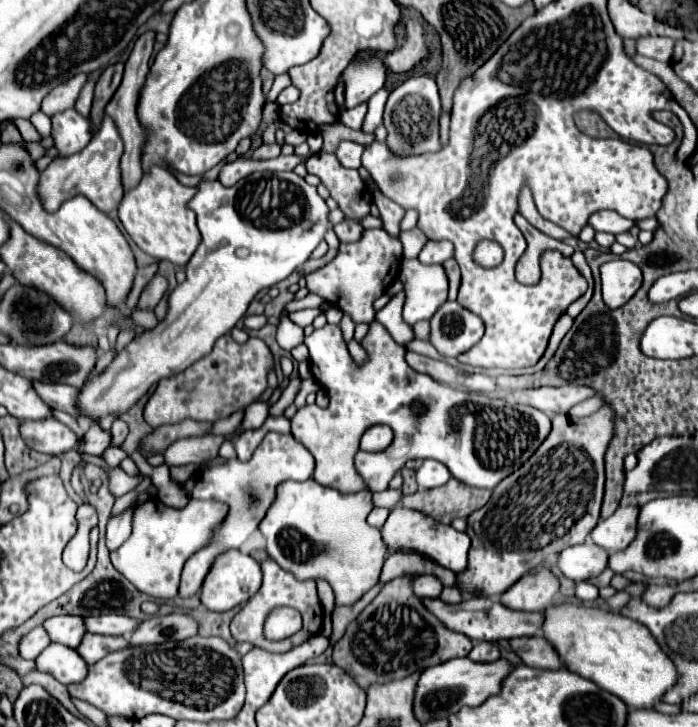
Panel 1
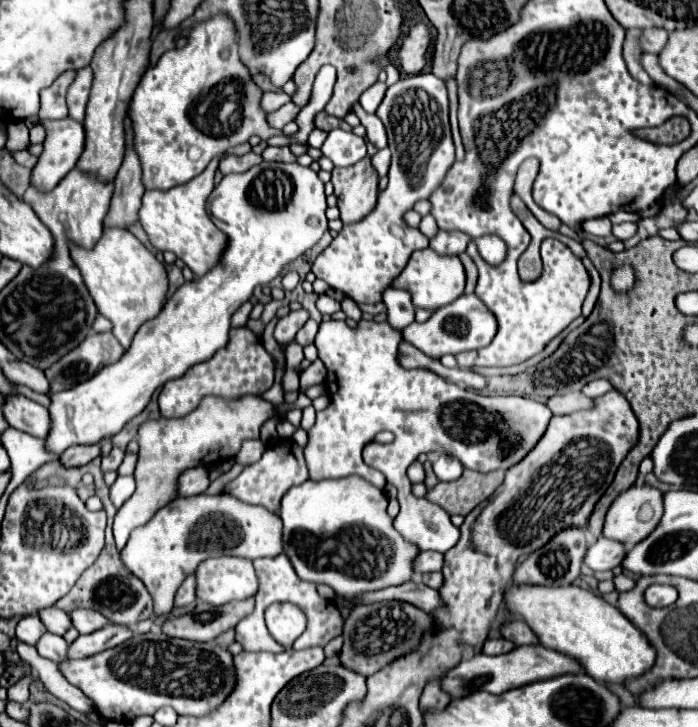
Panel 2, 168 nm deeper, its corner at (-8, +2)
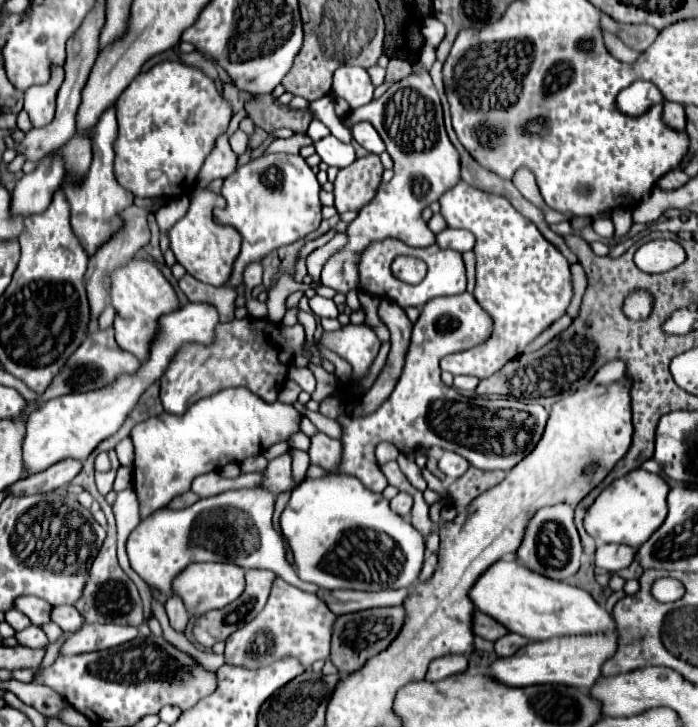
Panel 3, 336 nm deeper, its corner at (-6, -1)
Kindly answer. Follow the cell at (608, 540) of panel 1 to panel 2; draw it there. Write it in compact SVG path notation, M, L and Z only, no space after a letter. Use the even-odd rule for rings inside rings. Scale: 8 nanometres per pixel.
M630 486L626 492L620 492L614 502L610 504L606 518L604 518L604 536L610 540L618 540L626 546L626 550L634 548L640 540L644 540L660 522L662 518L662 492L654 486Z

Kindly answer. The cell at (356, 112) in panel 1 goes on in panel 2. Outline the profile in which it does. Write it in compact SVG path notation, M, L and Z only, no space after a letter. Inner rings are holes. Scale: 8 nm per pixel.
M374 82L370 88L366 88L366 90L362 92L362 96L360 96L360 106L362 106L366 112L374 114L376 108L380 106L380 100L384 98L386 88L388 88L386 82Z

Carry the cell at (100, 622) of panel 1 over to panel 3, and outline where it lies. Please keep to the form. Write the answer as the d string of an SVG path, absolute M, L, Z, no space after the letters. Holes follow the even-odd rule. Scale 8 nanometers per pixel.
M62 605L62 607L54 607L52 609L52 621L56 625L60 625L60 629L64 633L74 633L84 625L84 617L82 613L76 611L76 607L70 605Z

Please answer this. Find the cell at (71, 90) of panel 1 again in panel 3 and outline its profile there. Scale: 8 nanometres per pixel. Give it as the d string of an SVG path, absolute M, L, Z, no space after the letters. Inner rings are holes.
M54 67L46 85L34 85L24 93L24 111L30 115L34 127L46 127L56 113L56 93L64 81L64 69Z

